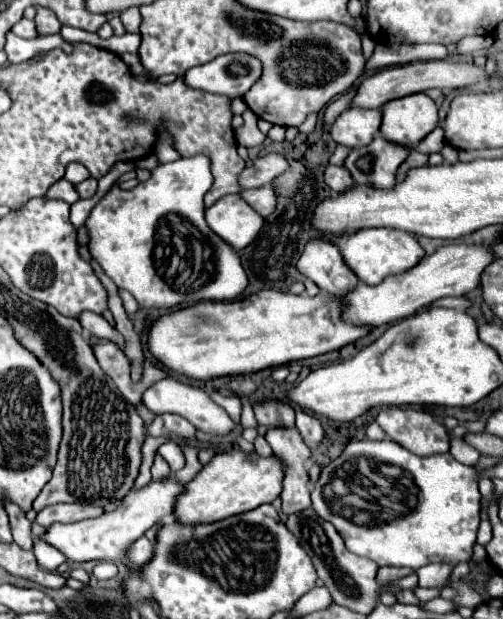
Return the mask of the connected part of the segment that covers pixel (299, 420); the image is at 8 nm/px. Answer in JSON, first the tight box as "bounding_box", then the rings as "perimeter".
{"bounding_box":[296,409,324,449],"perimeter":[[[296,409],[296,427],[302,433],[304,443],[310,449],[316,449],[318,443],[322,441],[322,437],[324,437],[324,429],[322,429],[320,421],[314,415],[310,415],[310,413],[302,411],[302,409]]]}

